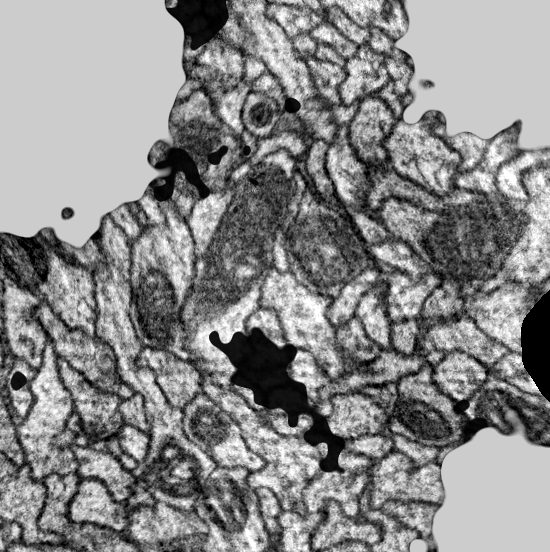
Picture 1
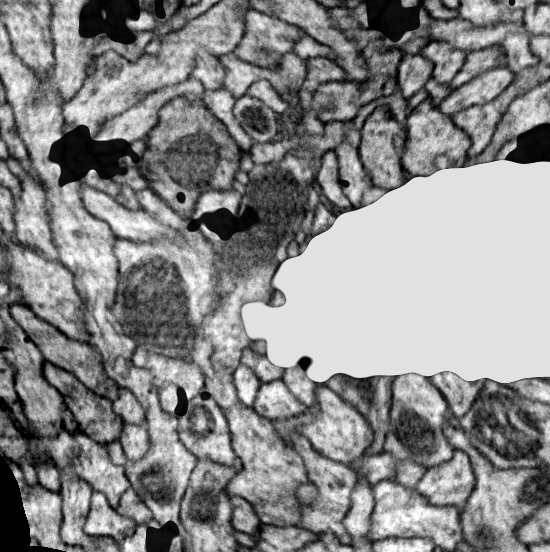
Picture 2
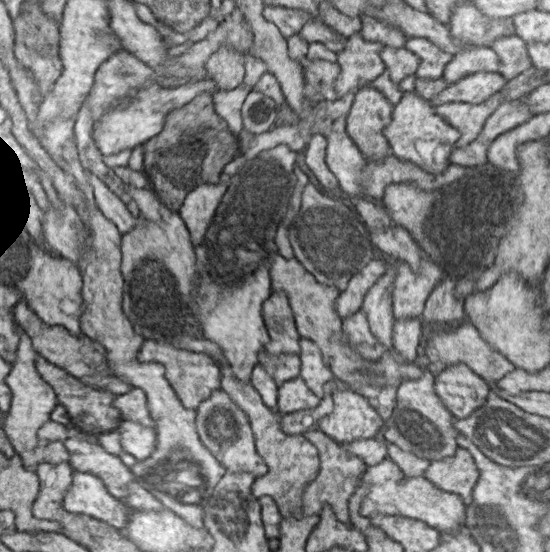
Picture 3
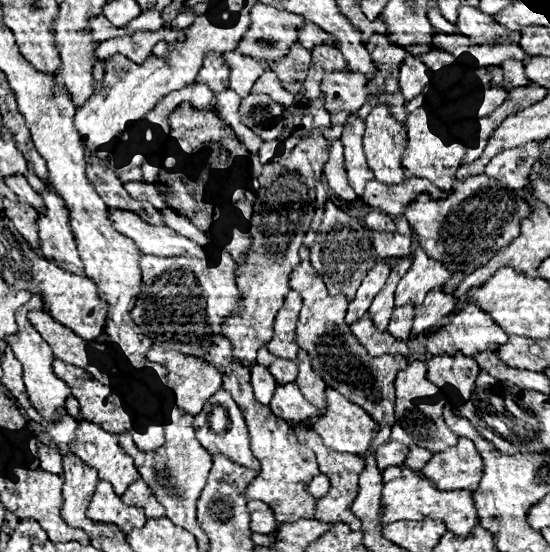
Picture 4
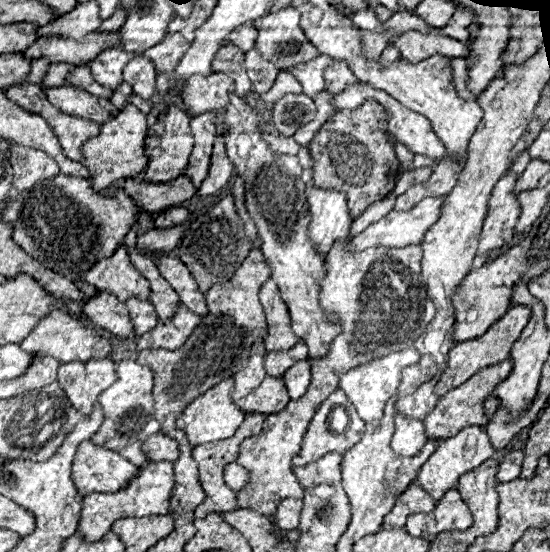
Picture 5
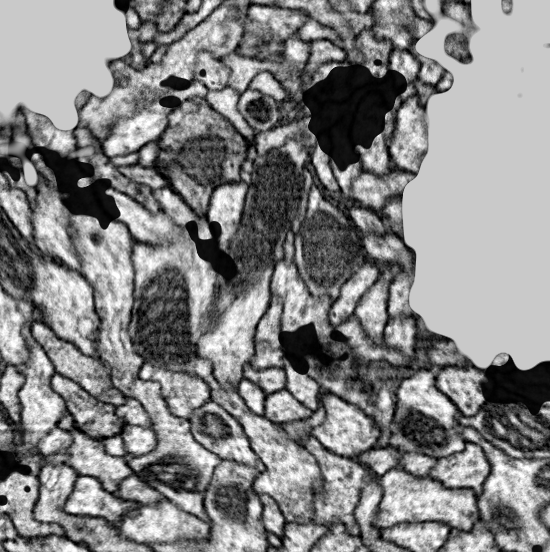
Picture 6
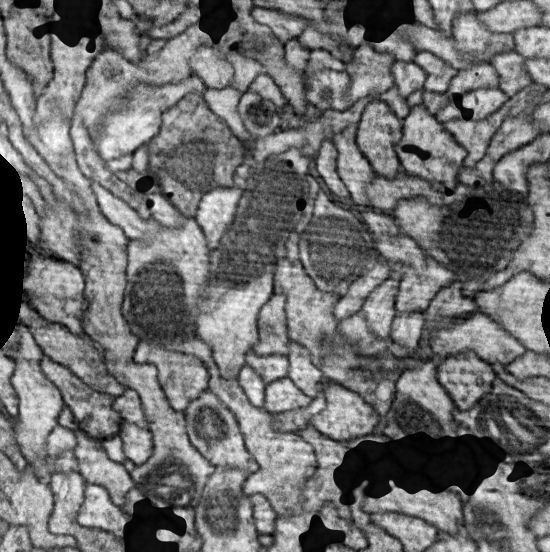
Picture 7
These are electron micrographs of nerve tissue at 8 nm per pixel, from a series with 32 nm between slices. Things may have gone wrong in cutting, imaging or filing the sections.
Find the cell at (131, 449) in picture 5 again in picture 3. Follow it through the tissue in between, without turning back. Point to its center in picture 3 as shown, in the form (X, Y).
(413, 466)

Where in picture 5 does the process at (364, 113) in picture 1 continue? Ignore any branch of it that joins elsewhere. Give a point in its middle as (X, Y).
(168, 142)

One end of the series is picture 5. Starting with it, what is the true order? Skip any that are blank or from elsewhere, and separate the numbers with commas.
5, 4, 2, 6, 7, 3, 1

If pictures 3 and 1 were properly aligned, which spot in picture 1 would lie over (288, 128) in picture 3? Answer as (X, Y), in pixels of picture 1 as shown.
(290, 131)

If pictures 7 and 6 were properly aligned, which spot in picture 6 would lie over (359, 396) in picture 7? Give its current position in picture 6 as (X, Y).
(360, 408)

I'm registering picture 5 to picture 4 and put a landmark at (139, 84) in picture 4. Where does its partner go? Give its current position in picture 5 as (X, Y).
(416, 82)

